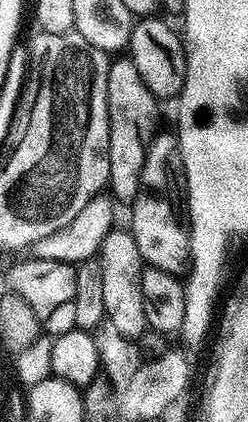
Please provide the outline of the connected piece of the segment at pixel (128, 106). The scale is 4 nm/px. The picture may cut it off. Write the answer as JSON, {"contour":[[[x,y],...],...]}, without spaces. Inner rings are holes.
{"contour":[[[127,56],[111,63],[108,67],[106,80],[106,100],[108,101],[108,119],[110,120],[110,176],[108,186],[110,194],[117,203],[131,204],[140,192],[140,173],[144,167],[144,157],[148,151],[148,144],[157,133],[156,106],[158,99],[152,95],[150,88],[142,84],[142,76],[138,76],[138,68],[134,68],[132,59]]]}

